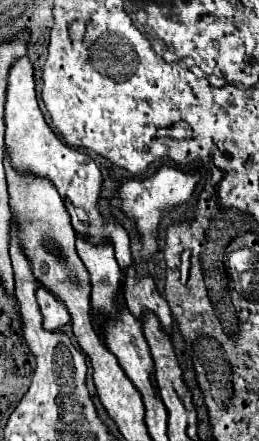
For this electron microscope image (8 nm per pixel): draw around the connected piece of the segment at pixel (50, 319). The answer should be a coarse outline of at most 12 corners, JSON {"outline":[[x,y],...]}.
{"outline":[[39,286],[37,300],[47,330],[71,320],[67,306],[49,288]]}

